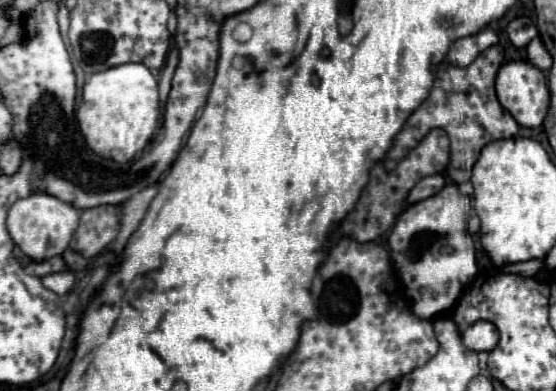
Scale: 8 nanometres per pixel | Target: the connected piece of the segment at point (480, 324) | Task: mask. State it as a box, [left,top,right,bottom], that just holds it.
[462,321,500,351]

